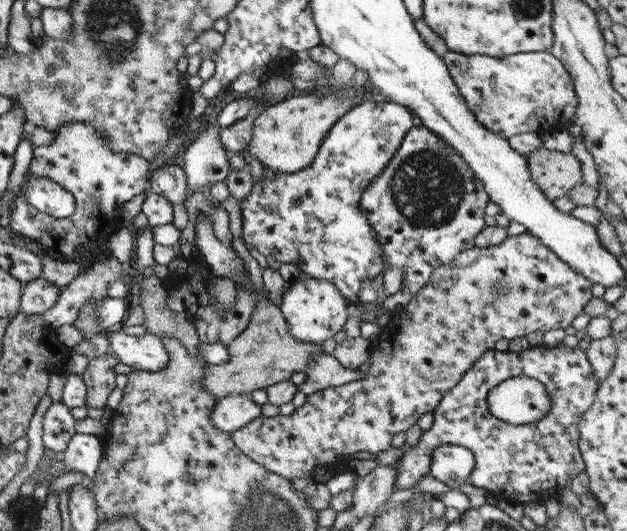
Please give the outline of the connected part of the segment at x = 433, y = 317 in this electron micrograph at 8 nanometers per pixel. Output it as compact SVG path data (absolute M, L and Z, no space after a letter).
M527 231L514 236L507 235L500 244L484 248L473 247L469 250L464 250L456 254L448 264L436 267L424 286L414 294L408 303L402 306L404 312L402 312L402 320L400 320L400 324L398 324L398 332L408 334L408 340L398 340L398 336L394 338L394 334L386 334L378 344L371 345L368 356L370 365L368 371L364 374L364 378L352 382L333 384L328 388L322 389L318 393L309 394L309 396L306 396L305 402L287 416L277 414L269 418L262 416L254 418L254 420L248 422L246 426L234 430L234 433L231 434L231 439L241 454L251 458L253 462L260 464L271 474L276 474L287 480L303 478L308 481L312 479L311 473L314 471L314 467L321 466L326 468L326 465L332 464L332 462L334 462L335 465L338 457L350 457L351 454L356 452L374 454L389 450L392 436L408 430L410 426L416 423L416 420L418 420L422 414L429 410L434 410L436 403L440 401L442 395L458 382L458 379L460 379L484 351L492 349L497 340L500 340L500 338L506 338L508 340L518 338L519 336L528 334L528 332L538 332L538 330L544 332L554 329L564 329L571 324L572 319L574 319L577 314L583 312L585 304L591 298L592 284L590 280L584 278L582 274L578 274L576 270L572 270L566 262L562 262L562 260L556 257L548 248L540 244L538 238L534 238L534 236Z

